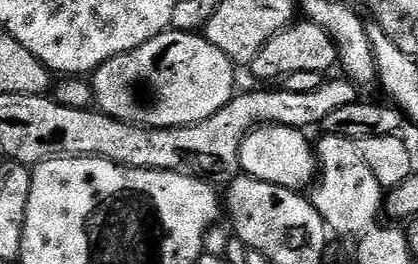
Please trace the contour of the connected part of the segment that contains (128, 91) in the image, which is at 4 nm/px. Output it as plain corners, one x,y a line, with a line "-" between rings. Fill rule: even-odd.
171,29
96,69
93,74
93,101
100,113
107,113
113,119
121,119
130,125
142,125
145,129
185,127
201,123
201,119
209,119
209,115
217,115
217,111
230,103
237,92
235,73
237,66
229,60
225,51
217,51
206,36

